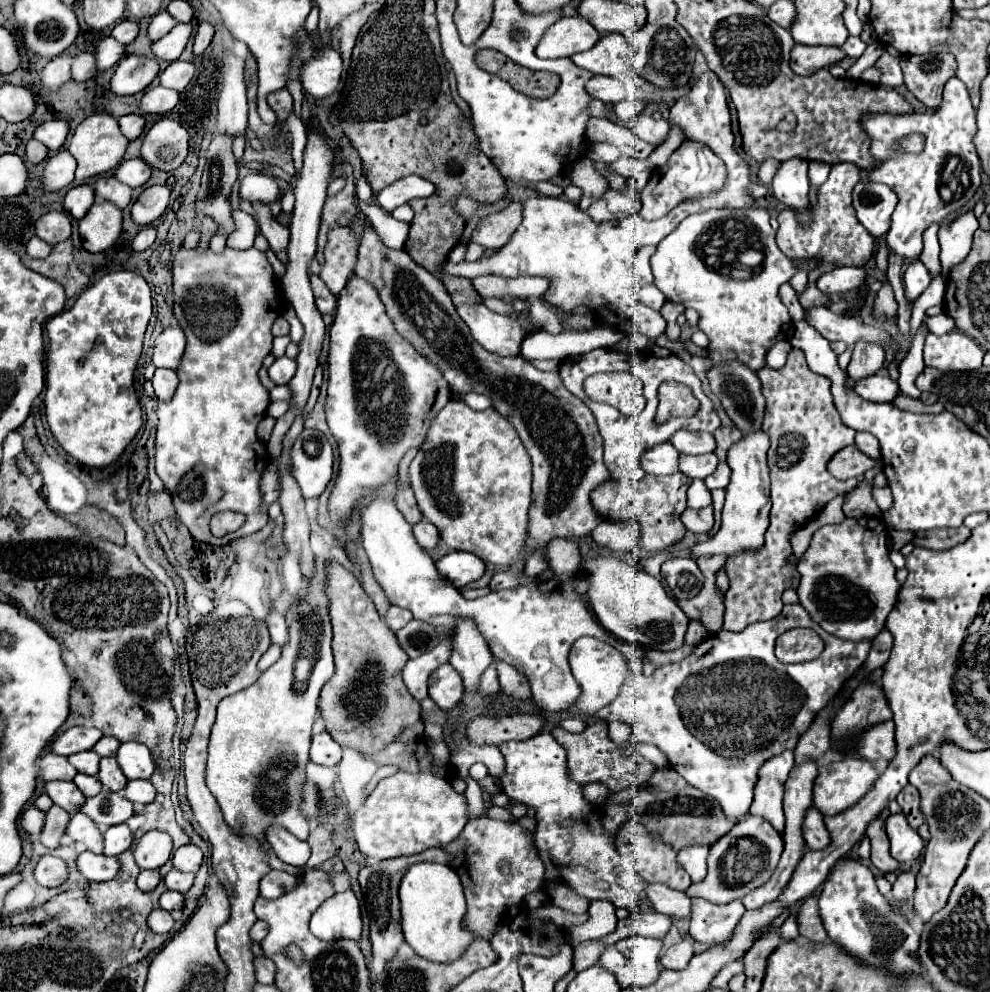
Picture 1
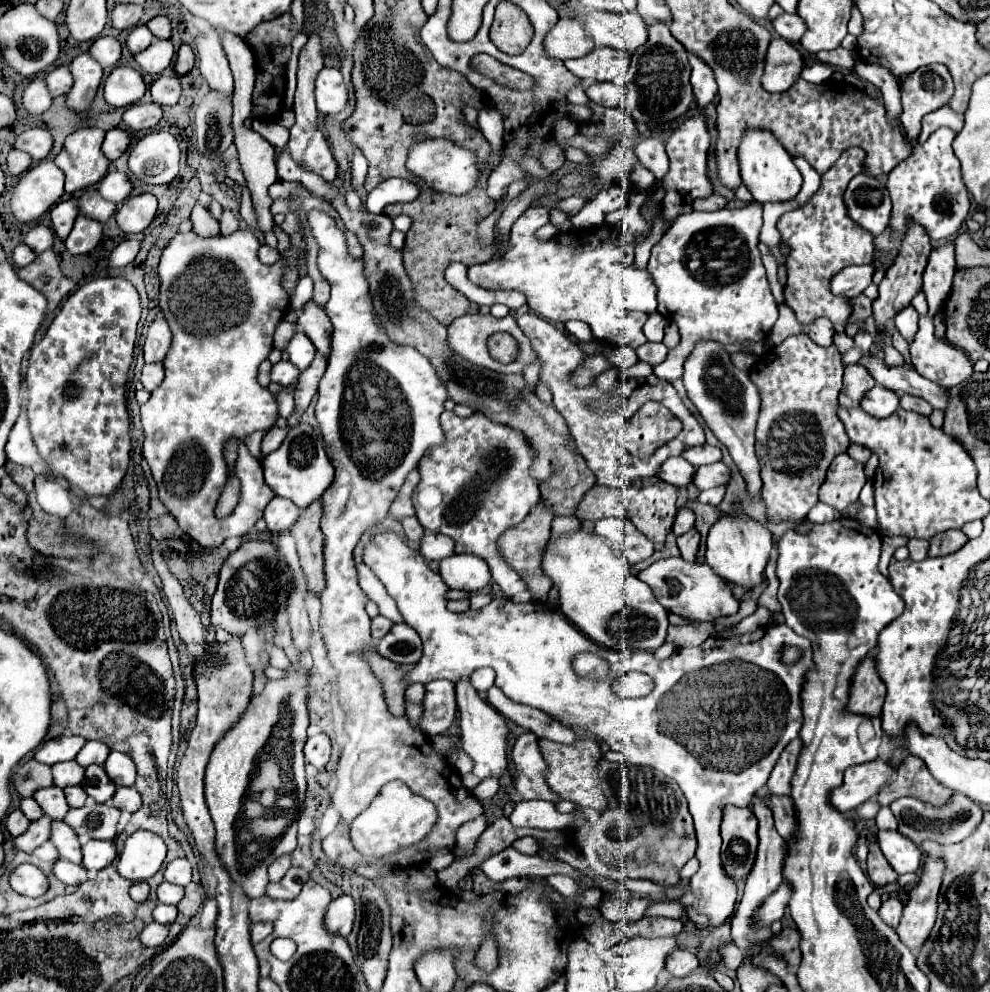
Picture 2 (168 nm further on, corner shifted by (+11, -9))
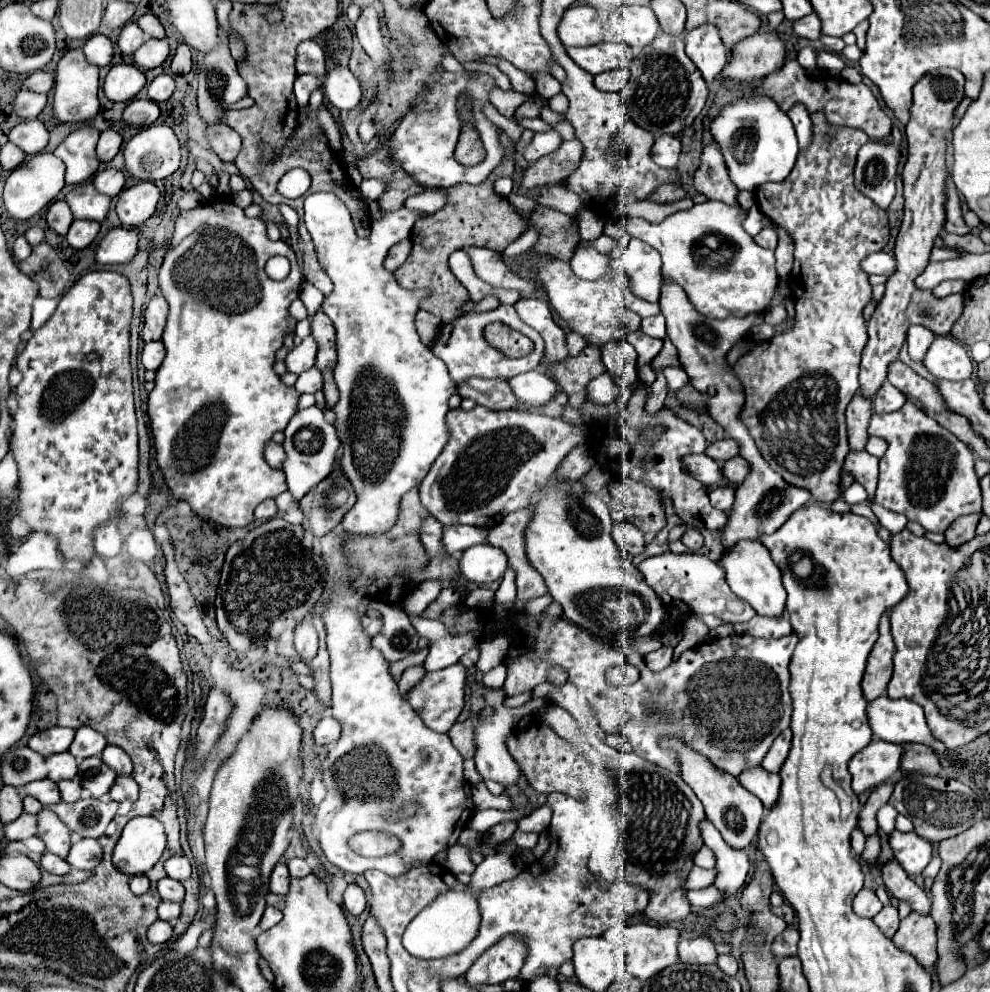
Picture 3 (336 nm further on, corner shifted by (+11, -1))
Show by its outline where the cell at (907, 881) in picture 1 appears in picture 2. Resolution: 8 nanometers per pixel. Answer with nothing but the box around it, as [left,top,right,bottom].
[879,896,903,928]

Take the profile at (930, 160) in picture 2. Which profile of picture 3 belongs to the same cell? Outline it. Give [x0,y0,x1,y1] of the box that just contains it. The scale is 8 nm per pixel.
[945,180,971,234]

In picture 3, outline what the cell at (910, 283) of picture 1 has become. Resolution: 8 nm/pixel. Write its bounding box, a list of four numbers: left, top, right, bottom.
[907,326,935,364]

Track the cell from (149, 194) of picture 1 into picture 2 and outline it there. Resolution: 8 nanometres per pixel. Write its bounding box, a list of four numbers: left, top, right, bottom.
[115,194,157,234]

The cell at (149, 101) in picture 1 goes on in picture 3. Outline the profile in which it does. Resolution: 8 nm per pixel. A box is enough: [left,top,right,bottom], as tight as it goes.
[123,100,159,126]

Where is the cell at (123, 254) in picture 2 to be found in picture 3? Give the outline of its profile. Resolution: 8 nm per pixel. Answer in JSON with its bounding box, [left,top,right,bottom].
[95,228,137,264]

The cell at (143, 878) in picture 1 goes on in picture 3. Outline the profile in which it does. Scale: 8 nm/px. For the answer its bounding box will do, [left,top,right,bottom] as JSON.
[129,874,151,894]

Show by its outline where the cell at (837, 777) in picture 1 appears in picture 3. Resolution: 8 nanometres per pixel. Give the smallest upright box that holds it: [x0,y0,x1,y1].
[849,740,903,794]

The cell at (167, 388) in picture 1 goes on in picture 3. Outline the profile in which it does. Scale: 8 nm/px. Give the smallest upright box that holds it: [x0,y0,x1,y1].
[141,340,165,370]

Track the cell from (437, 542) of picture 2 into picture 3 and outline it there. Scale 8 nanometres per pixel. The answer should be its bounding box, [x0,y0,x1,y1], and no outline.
[443,526,489,554]

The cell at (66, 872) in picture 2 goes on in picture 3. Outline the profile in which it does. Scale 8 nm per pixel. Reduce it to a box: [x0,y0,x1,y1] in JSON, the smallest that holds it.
[41,852,71,874]

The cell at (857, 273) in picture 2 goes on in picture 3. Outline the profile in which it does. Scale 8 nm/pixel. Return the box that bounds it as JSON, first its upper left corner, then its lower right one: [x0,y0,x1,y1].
[861,252,895,274]

